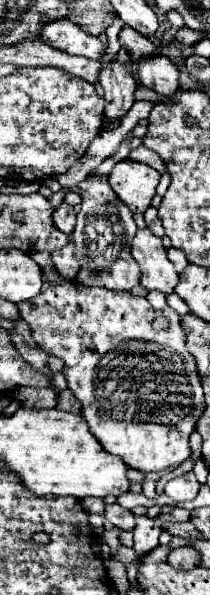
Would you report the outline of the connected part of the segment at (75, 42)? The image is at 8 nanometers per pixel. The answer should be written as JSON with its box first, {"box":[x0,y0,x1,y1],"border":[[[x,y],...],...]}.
{"box":[42,19,108,59],"border":[[[68,19],[52,21],[44,25],[42,37],[46,45],[60,49],[68,55],[82,55],[88,59],[102,59],[108,47],[94,35],[88,35],[80,25],[74,25]]]}

